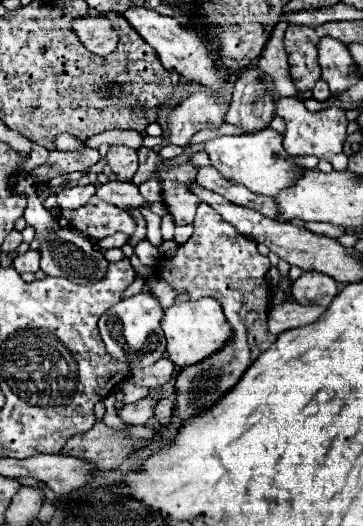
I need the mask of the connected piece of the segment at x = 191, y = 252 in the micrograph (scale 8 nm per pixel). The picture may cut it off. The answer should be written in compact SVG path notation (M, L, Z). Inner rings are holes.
M208 204L198 206L192 226L194 234L186 244L178 248L178 254L168 262L160 262L160 278L164 278L178 292L188 292L190 300L199 300L204 296L218 298L222 302L226 320L232 322L234 334L232 340L224 344L218 352L208 356L204 362L182 368L176 376L176 420L170 426L160 426L158 432L160 440L166 444L176 440L186 420L204 414L222 396L226 396L238 384L246 368L274 342L274 336L270 336L266 330L266 316L270 310L270 284L266 280L266 274L270 270L270 260L258 254L256 244L248 242L248 238L238 234L236 228L224 222Z

